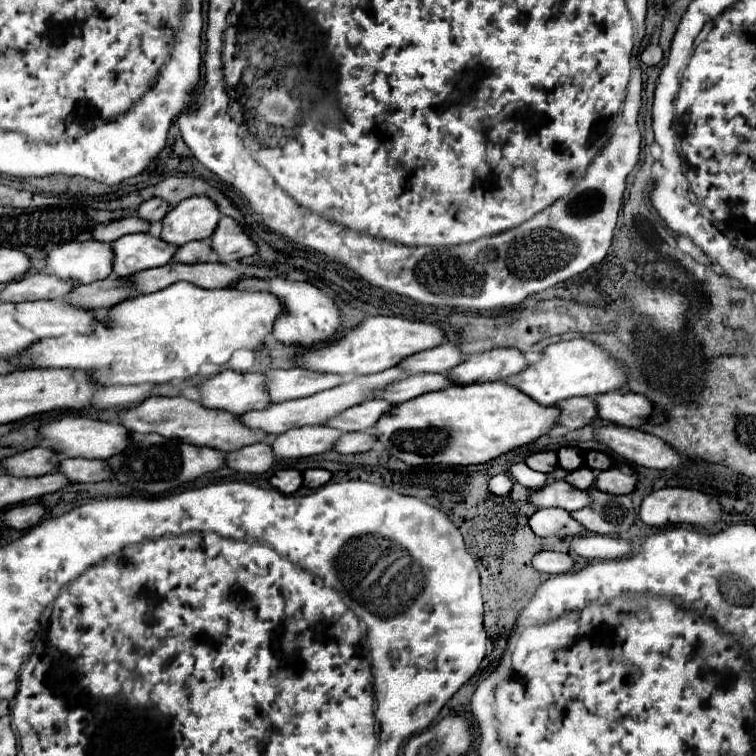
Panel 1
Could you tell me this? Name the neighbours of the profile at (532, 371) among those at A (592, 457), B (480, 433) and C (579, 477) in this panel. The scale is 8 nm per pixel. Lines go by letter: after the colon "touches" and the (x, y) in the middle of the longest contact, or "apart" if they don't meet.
A: apart
B: touches (528, 395)
C: apart

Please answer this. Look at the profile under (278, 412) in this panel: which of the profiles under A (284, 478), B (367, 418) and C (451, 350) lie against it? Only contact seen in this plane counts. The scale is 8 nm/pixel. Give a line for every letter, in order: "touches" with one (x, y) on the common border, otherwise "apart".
A: apart
B: touches (346, 408)
C: touches (402, 369)

